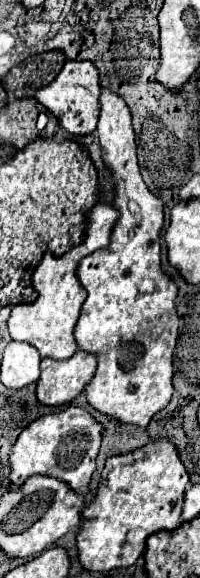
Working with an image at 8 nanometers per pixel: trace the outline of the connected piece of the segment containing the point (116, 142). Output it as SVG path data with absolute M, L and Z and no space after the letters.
M102 89L102 95L100 95L100 115L98 115L96 133L102 147L104 167L110 171L110 177L114 183L112 205L116 207L120 215L116 225L112 227L110 245L90 253L76 267L78 281L86 289L88 297L82 305L82 313L74 329L74 339L82 351L92 353L98 359L96 373L90 379L90 383L84 387L86 401L96 411L110 415L118 423L146 427L150 419L154 417L154 413L162 411L168 405L172 397L172 389L174 389L172 387L172 375L174 375L172 355L176 349L176 339L178 339L178 317L176 317L174 301L178 295L178 287L160 269L160 231L164 225L164 211L162 211L162 201L154 197L142 181L138 159L136 159L136 141L134 141L130 111L118 95L106 89Z

